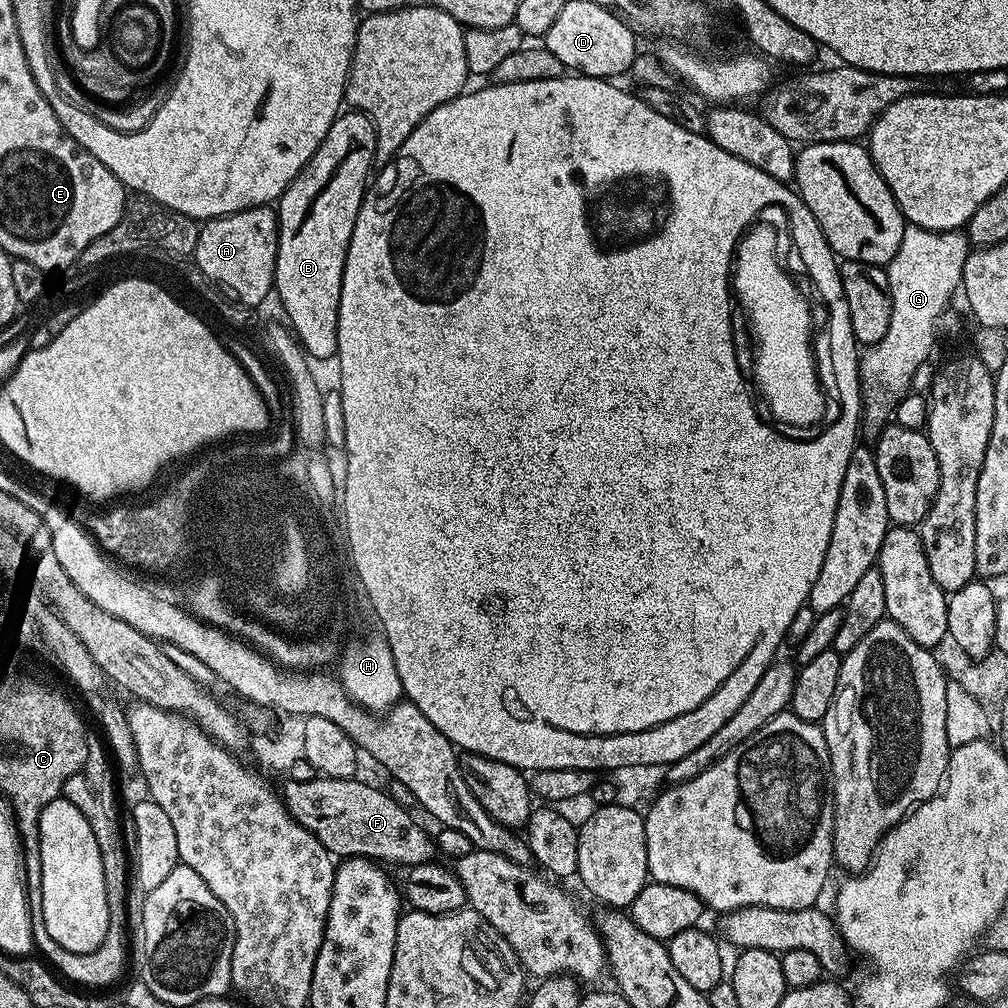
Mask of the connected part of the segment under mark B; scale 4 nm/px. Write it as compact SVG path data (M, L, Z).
M355 110L341 111L336 120L330 126L330 130L326 134L326 138L322 142L322 146L318 146L318 150L310 158L310 162L306 162L306 166L293 178L292 184L286 189L284 195L278 201L278 223L280 225L280 233L278 234L278 254L276 255L276 278L274 281L274 296L280 299L280 304L284 307L287 323L290 325L295 337L299 340L305 353L313 361L333 359L336 356L336 347L338 346L338 310L340 309L340 295L342 294L342 274L346 266L346 254L350 246L350 238L354 234L354 222L358 218L358 210L364 201L364 194L370 184L370 173L373 171L372 164L376 160L376 131L372 125L372 120L365 112L357 112Z

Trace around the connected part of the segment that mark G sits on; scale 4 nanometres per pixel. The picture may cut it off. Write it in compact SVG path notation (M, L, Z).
M908 224L902 234L902 242L898 246L898 254L886 265L888 281L890 282L890 298L892 313L890 327L886 330L886 338L882 342L867 345L860 358L860 399L862 401L862 420L875 430L885 427L893 419L896 407L906 393L911 389L911 379L914 370L922 363L930 360L932 343L938 337L938 325L941 316L949 311L952 295L957 295L964 279L964 267L970 251L967 231L935 232Z

